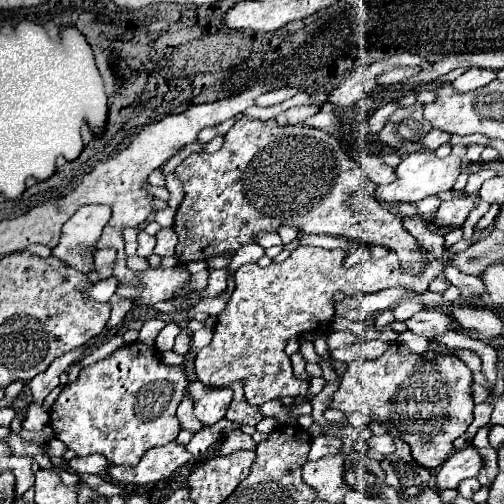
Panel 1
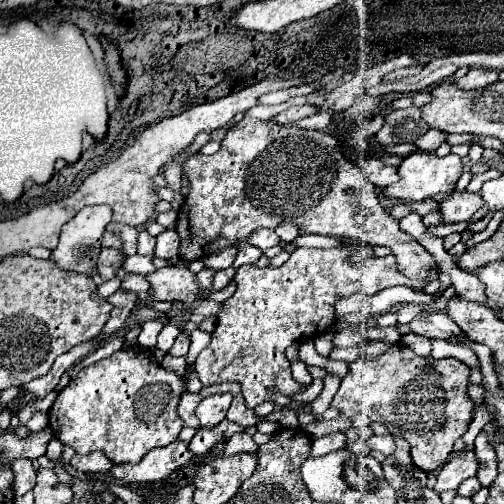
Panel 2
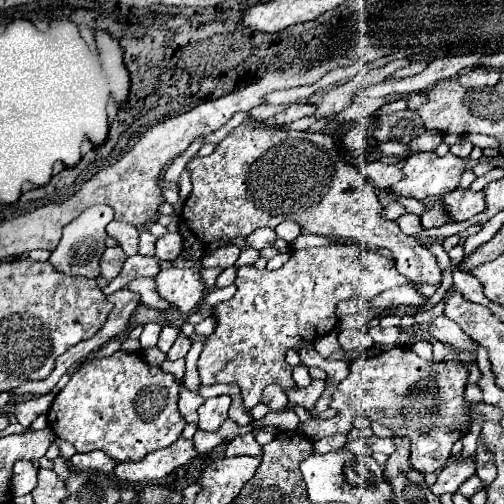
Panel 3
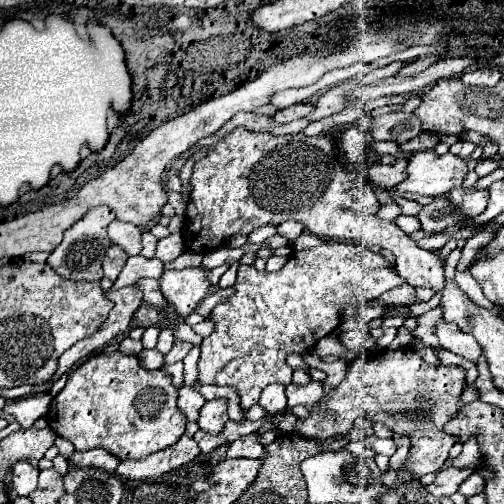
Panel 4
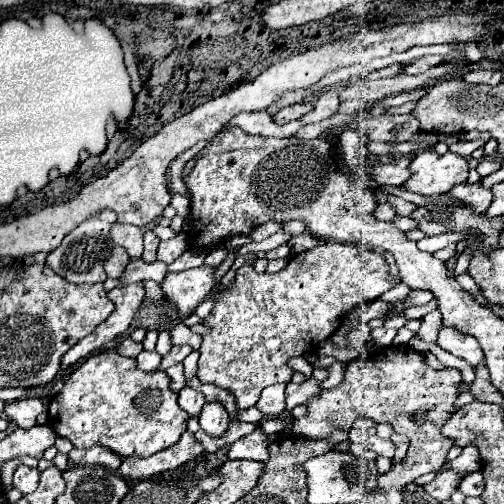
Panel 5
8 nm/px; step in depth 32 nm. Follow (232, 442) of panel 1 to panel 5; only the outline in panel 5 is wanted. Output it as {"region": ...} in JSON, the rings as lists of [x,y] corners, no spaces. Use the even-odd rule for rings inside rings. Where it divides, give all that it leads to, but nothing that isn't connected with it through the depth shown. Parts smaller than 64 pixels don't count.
{"region":[[[254,430],[252,434],[236,440],[230,450],[228,450],[228,458],[246,458],[246,460],[260,460],[266,462],[268,460],[268,450],[266,450],[268,442],[266,442],[266,434],[262,430]]]}

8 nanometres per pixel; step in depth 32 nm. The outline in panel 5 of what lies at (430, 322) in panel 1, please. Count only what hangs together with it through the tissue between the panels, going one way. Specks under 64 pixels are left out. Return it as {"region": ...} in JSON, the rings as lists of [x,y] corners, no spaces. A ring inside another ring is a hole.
{"region":[[[444,324],[438,332],[438,346],[442,346],[458,358],[468,360],[472,366],[478,366],[484,360],[484,352],[472,336],[464,336],[462,332],[456,332],[456,328],[446,328]]]}

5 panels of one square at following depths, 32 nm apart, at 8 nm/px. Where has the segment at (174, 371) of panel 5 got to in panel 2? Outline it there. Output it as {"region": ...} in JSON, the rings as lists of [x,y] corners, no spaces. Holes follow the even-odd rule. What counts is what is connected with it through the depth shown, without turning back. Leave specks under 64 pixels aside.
{"region":[[[166,353],[161,364],[164,368],[178,372],[180,376],[184,376],[186,373],[186,357],[173,357],[169,353]]]}

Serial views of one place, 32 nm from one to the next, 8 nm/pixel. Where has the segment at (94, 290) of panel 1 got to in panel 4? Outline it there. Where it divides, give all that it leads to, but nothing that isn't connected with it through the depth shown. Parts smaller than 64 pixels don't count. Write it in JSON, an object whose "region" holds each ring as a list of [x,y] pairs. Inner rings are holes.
{"region":[[[141,255],[130,256],[126,266],[124,266],[124,272],[114,280],[110,290],[134,284],[138,278],[156,278],[158,280],[162,272],[164,272],[164,264],[158,258],[148,260]]]}

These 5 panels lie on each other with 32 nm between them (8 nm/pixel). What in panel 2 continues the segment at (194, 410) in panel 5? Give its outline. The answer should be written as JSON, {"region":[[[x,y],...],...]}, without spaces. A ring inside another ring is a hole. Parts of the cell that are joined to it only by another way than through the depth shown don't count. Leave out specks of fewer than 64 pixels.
{"region":[[[184,390],[184,394],[182,394],[182,400],[180,400],[180,404],[178,404],[178,416],[182,418],[182,422],[184,422],[184,426],[190,426],[190,428],[200,428],[200,422],[196,420],[196,414],[194,414],[194,408],[196,408],[196,404],[200,402],[200,398],[198,396],[194,396],[194,394],[190,394],[190,392],[186,392]]]}

